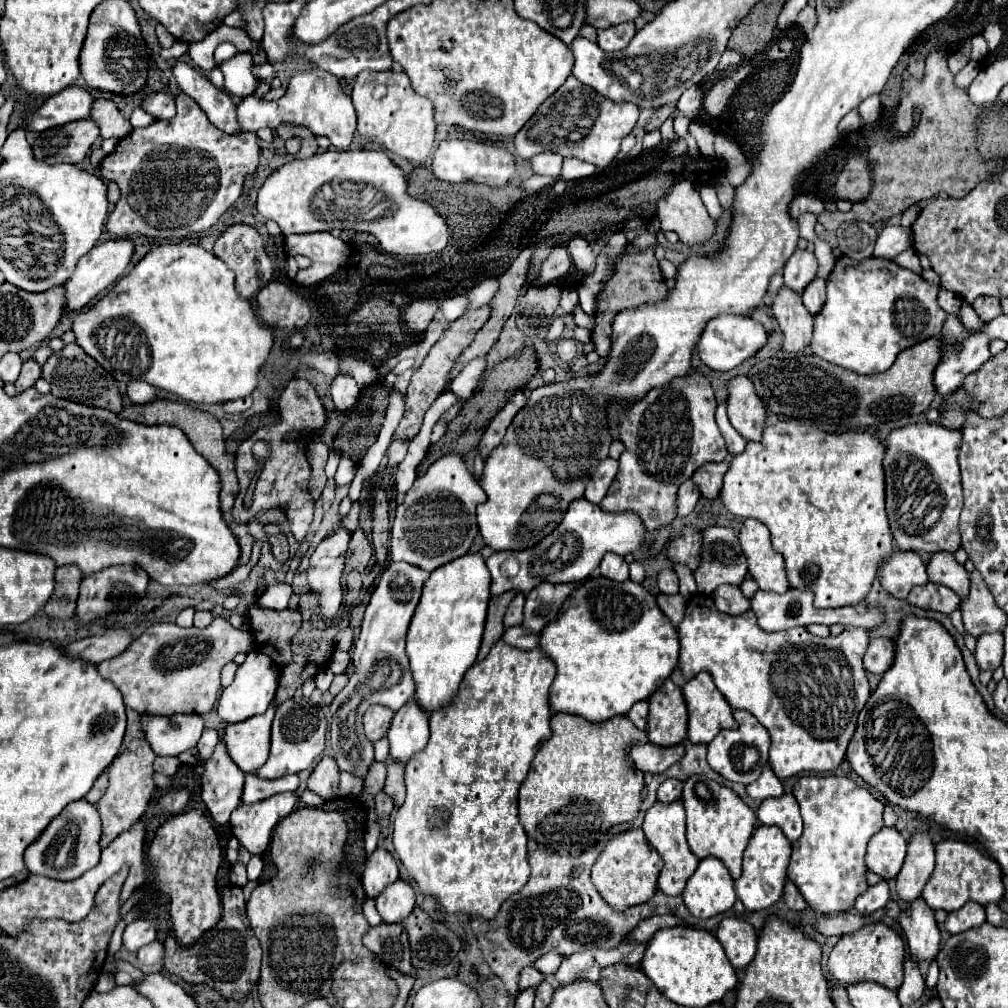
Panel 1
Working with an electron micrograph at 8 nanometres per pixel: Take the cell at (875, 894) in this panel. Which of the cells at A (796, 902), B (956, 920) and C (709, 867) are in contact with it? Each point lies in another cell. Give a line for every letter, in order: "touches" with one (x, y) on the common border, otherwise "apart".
A: apart
B: apart
C: apart

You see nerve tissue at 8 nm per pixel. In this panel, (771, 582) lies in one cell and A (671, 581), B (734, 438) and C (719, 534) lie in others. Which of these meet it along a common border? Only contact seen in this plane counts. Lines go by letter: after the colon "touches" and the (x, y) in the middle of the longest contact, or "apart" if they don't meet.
A: apart
B: apart
C: touches (742, 552)

